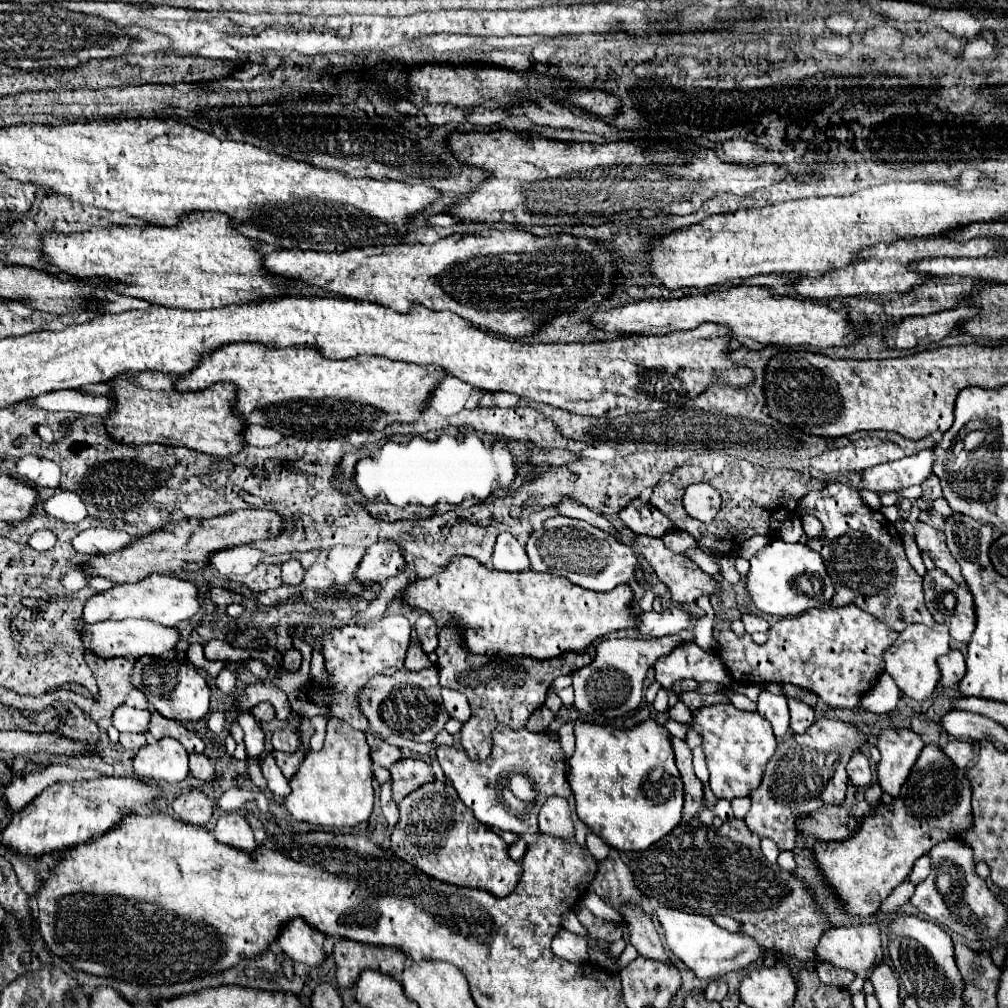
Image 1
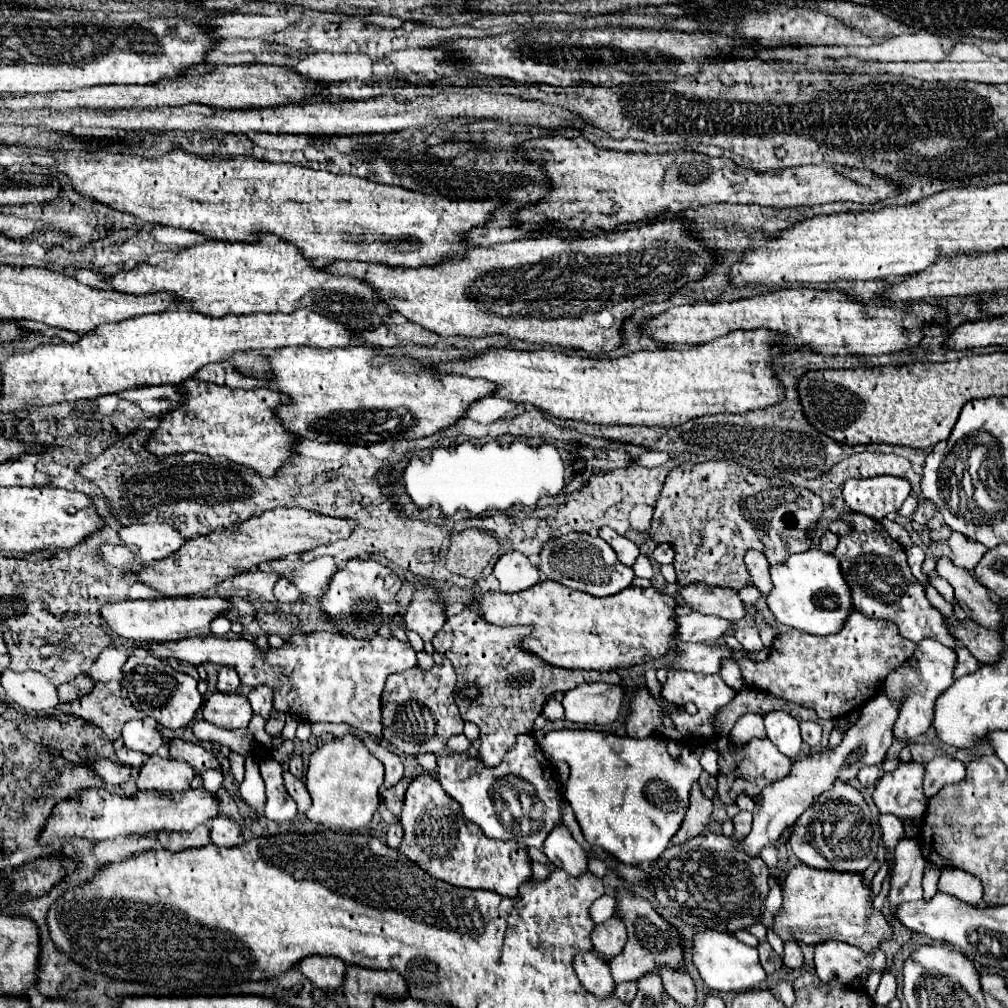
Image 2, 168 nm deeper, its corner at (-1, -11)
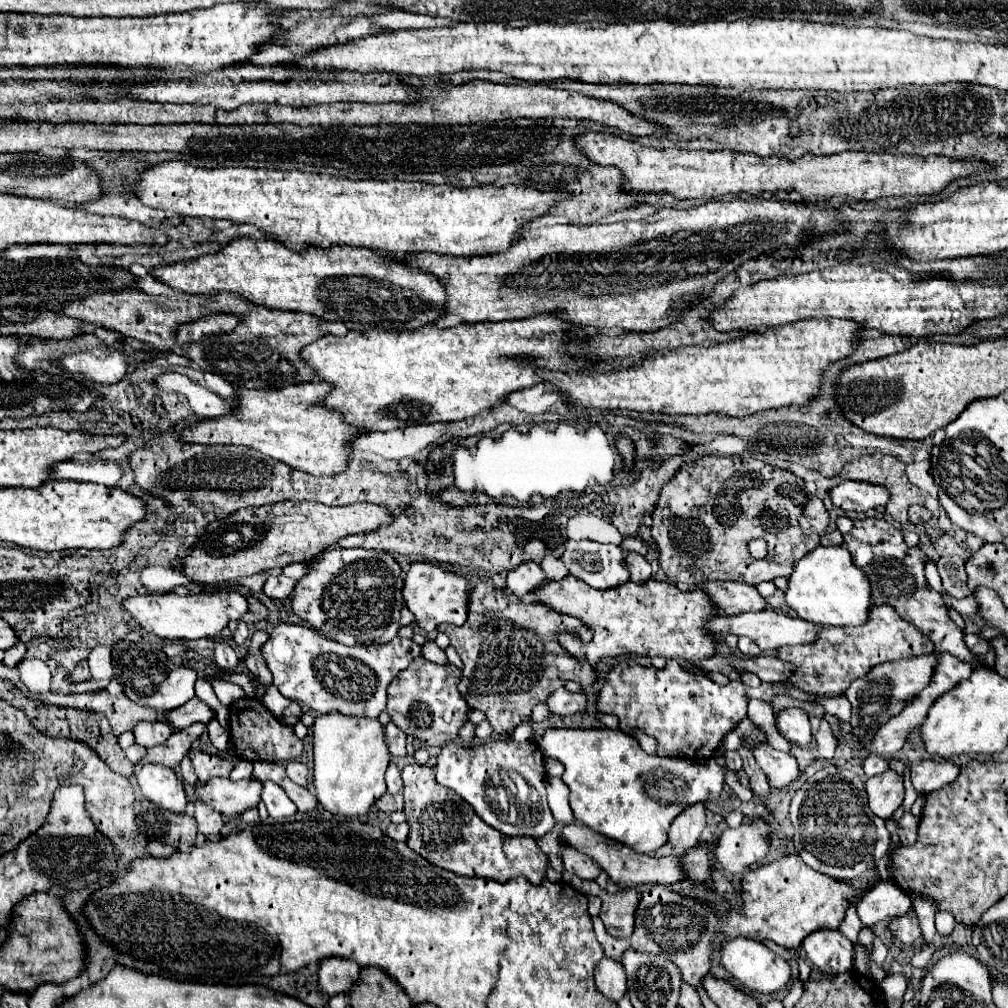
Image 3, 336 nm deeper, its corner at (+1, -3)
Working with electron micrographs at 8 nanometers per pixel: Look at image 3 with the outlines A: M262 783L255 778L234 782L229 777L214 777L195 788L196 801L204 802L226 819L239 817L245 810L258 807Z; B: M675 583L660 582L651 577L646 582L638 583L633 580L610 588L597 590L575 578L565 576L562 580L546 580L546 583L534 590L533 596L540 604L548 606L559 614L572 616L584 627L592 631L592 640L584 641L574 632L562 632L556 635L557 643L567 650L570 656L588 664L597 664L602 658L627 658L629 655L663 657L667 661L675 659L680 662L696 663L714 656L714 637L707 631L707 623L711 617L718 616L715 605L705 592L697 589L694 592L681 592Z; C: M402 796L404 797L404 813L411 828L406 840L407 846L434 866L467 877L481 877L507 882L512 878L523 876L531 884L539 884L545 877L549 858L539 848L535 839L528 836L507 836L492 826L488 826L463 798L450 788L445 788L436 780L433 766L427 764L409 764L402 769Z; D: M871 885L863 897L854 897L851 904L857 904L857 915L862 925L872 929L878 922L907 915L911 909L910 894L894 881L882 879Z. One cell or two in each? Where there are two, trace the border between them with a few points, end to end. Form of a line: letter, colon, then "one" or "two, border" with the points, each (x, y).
A: one
B: one
C: one
D: one

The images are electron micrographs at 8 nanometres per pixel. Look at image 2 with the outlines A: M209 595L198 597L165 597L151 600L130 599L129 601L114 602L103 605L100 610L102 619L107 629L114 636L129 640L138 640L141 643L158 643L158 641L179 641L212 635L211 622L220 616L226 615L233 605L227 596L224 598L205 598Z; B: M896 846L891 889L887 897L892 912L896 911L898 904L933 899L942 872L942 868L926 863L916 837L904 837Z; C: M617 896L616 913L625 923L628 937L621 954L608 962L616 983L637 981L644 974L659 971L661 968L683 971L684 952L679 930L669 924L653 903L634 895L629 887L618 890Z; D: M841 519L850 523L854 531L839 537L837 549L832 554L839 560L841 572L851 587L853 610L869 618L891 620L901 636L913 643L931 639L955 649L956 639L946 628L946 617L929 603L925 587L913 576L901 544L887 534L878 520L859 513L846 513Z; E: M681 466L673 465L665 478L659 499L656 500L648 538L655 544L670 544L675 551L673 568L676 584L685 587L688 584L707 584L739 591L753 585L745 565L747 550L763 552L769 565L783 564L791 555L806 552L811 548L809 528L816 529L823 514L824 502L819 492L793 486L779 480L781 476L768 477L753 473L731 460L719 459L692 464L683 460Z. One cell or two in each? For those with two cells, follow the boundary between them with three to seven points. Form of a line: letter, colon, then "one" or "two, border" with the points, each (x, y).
A: one
B: two, border (927, 864), (921, 876), (922, 899)
C: one
D: one
E: one

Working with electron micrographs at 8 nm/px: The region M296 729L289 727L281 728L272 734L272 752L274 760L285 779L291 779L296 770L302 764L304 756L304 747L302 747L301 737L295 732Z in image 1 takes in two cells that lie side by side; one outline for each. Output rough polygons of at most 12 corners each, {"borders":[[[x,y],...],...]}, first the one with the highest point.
{"borders":[[[281,728],[272,734],[275,752],[295,753],[302,745],[296,729]],[[302,745],[292,754],[273,751],[275,763],[288,780],[306,756]]]}

